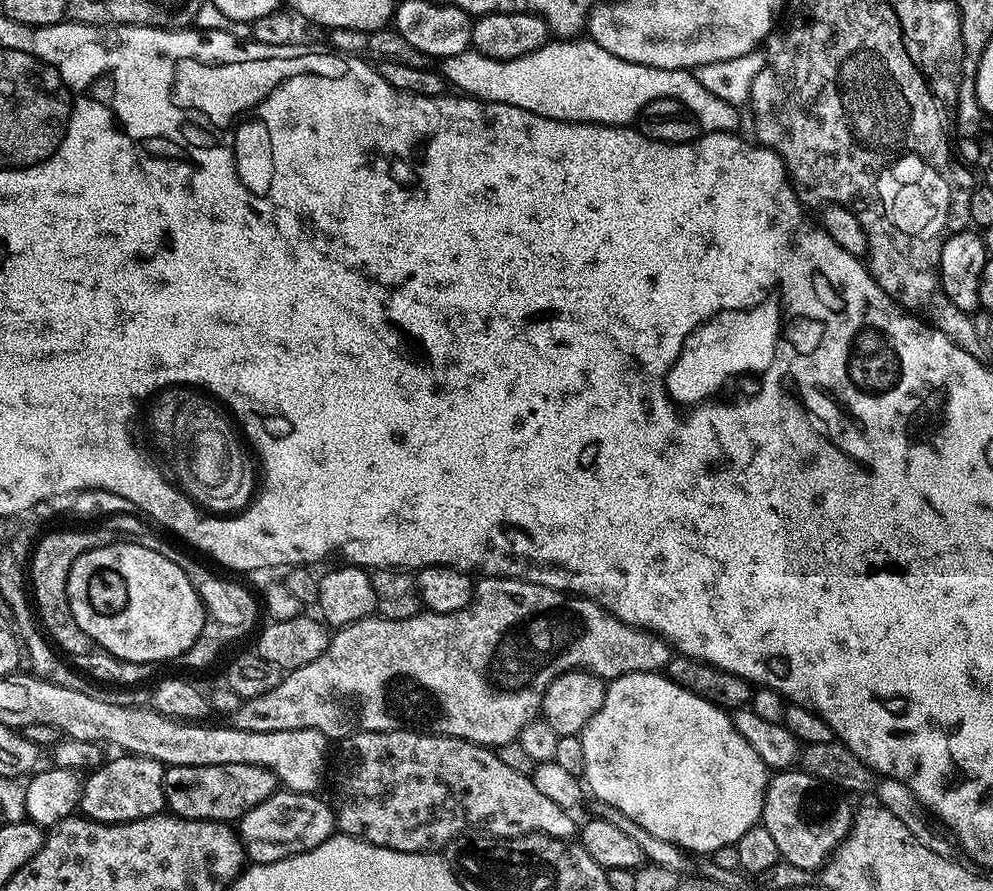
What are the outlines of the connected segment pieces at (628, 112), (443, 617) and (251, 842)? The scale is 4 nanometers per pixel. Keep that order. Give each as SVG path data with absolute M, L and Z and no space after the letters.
M556 38L542 45L525 56L513 60L495 60L484 56L475 50L462 54L445 56L439 61L438 71L453 89L467 94L475 99L490 104L505 104L518 106L522 110L530 110L534 114L542 114L542 118L551 120L566 120L586 124L610 124L613 126L628 126L635 121L637 114L647 104L658 98L670 98L682 102L698 118L701 129L705 133L731 132L735 133L740 124L741 109L730 102L722 102L710 94L696 76L686 68L655 68L645 64L626 62L598 46L590 38Z
M486 576L477 579L474 584L474 591L472 594L472 600L466 605L462 610L457 612L430 612L427 610L421 610L416 613L416 615L406 618L405 620L385 620L383 616L379 614L373 614L368 617L367 620L359 620L353 624L347 624L345 628L337 628L331 633L326 650L322 650L322 654L318 654L318 658L314 658L314 662L310 662L306 666L301 668L291 669L287 674L281 675L278 686L274 686L274 690L268 690L266 694L260 694L258 698L250 698L246 700L242 707L235 712L234 715L230 717L231 727L237 728L238 730L250 730L251 732L256 732L260 728L268 728L272 732L274 730L318 730L323 734L323 736L329 738L343 738L345 736L352 735L353 732L402 732L405 730L411 730L413 732L426 732L433 736L449 736L450 738L462 738L466 742L474 742L475 744L483 744L485 748L490 748L497 750L504 745L512 742L519 741L520 732L524 727L527 726L532 720L537 719L541 715L542 709L544 707L544 695L546 690L550 686L550 682L554 682L554 678L558 678L562 674L567 672L592 672L595 676L600 677L601 680L605 682L611 682L619 678L620 676L625 676L626 674L634 674L635 672L660 672L661 670L667 669L668 661L672 659L674 655L673 649L670 647L667 640L663 636L649 630L646 628L637 628L635 624L627 624L618 619L617 616L612 615L612 613L607 612L603 606L596 604L590 598L585 598L583 596L577 596L575 594L569 594L566 592L559 592L553 588L547 588L541 584L526 582L525 580L510 580L507 576Z
M277 790L238 821L238 837L245 857L252 864L278 862L287 856L302 854L322 846L337 831L336 813L327 799L319 800L311 792Z

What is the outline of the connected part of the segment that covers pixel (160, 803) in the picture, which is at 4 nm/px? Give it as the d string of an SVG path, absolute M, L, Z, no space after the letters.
M120 754L117 760L109 759L95 772L87 773L80 790L79 815L86 820L103 824L125 824L159 816L165 811L164 769L165 765L149 756Z

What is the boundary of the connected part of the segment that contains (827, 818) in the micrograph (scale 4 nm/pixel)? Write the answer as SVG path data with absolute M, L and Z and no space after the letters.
M780 770L769 779L768 789L764 792L762 827L770 830L770 834L774 837L774 843L778 845L781 861L787 867L793 870L801 868L804 872L812 872L815 868L816 871L823 869L824 865L828 863L837 846L848 837L848 831L852 828L854 808L853 805L848 805L843 798L845 799L837 789L803 770Z

